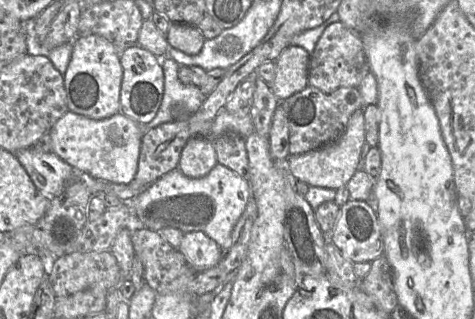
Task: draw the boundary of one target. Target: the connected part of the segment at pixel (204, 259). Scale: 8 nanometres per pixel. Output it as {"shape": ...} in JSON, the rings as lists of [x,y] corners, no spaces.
{"shape":[[[201,231],[184,233],[178,250],[197,271],[216,267],[221,254],[218,244]]]}

